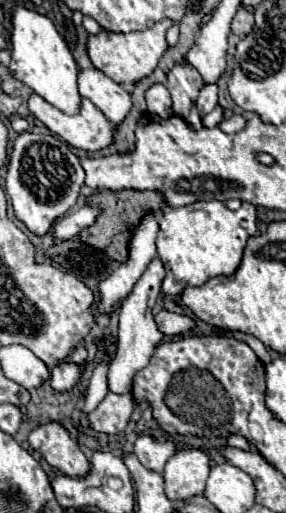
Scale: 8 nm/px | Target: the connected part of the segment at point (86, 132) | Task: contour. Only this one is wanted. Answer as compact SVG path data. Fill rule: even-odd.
M30 95L28 99L28 109L30 113L40 119L52 133L56 133L58 137L62 137L66 143L70 143L76 149L84 149L84 151L98 151L104 149L108 145L114 143L114 125L104 117L104 113L88 99L82 99L82 111L78 115L66 115L60 109L56 109L54 105L46 103L40 95Z

